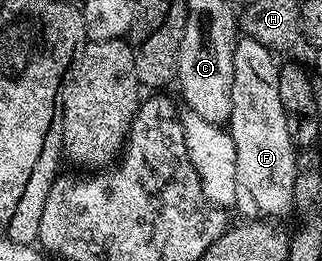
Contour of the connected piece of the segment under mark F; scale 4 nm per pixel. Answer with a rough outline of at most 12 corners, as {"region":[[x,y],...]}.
{"region":[[242,35],[228,132],[246,219],[295,206],[279,62]]}

